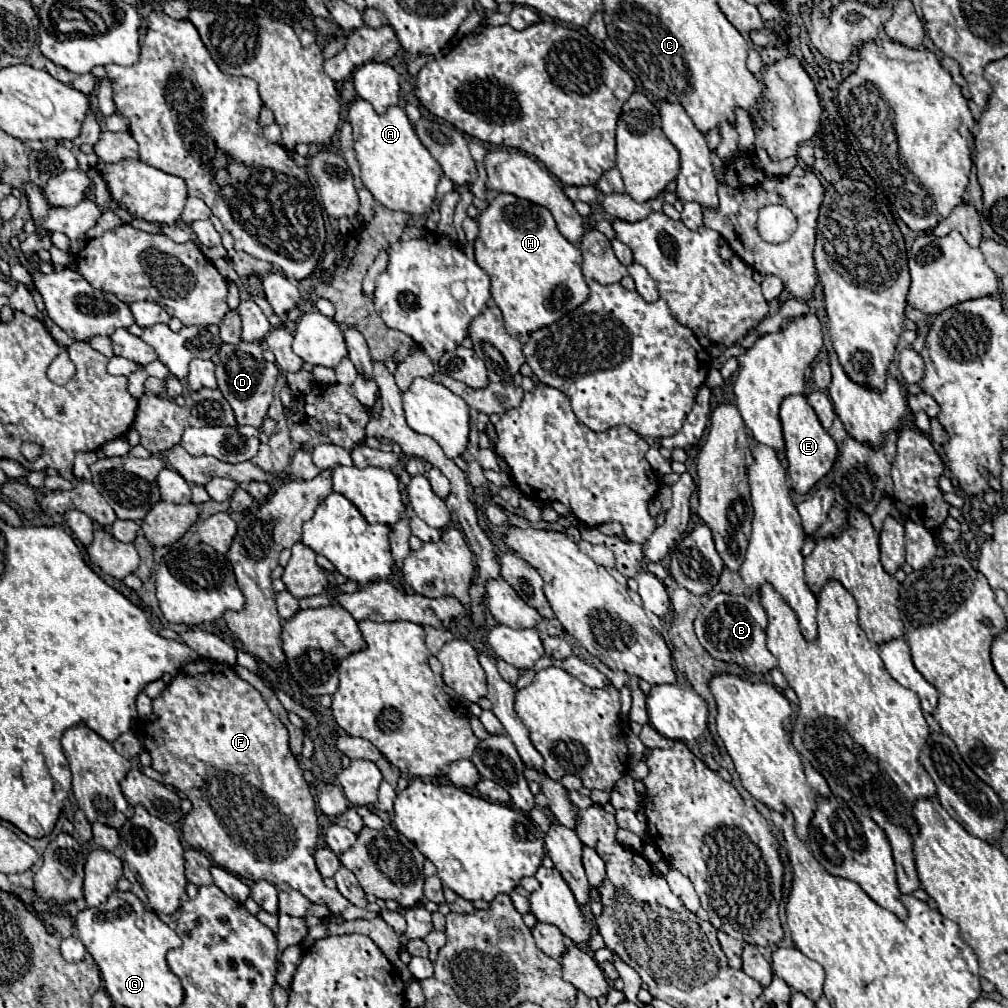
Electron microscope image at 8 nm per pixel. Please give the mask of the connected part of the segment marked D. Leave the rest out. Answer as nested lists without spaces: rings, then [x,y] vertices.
[[[240,342],[240,344],[222,344],[220,348],[220,364],[216,366],[218,388],[222,396],[230,402],[236,422],[248,426],[262,426],[262,420],[268,412],[268,406],[274,400],[274,384],[278,378],[278,368],[274,362],[264,360],[262,346],[258,342]]]

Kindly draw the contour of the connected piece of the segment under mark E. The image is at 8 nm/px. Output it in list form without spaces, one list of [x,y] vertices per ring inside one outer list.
[[[788,396],[780,406],[780,420],[784,428],[784,440],[786,440],[786,460],[788,460],[788,476],[792,482],[792,488],[798,494],[806,494],[812,490],[812,486],[824,478],[830,468],[834,466],[834,460],[838,456],[838,448],[834,438],[824,430],[820,424],[814,408],[808,404],[806,396]]]

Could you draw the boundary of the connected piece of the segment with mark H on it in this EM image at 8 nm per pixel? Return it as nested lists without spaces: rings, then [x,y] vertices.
[[[498,194],[490,206],[480,212],[478,218],[480,232],[474,240],[476,250],[476,262],[484,272],[488,272],[492,282],[492,298],[496,306],[502,310],[504,326],[508,328],[508,334],[530,334],[544,326],[554,324],[568,312],[576,310],[586,298],[588,298],[588,284],[582,278],[582,254],[580,248],[576,248],[572,242],[568,242],[556,228],[556,222],[544,206],[532,204],[528,200],[516,198],[514,194]]]

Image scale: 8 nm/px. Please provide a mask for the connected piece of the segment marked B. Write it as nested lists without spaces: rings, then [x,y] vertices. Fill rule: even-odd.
[[[714,594],[694,620],[698,640],[710,656],[722,662],[738,664],[754,674],[766,674],[778,666],[776,658],[766,648],[766,626],[768,616],[762,604],[758,600],[748,600],[734,594]]]

